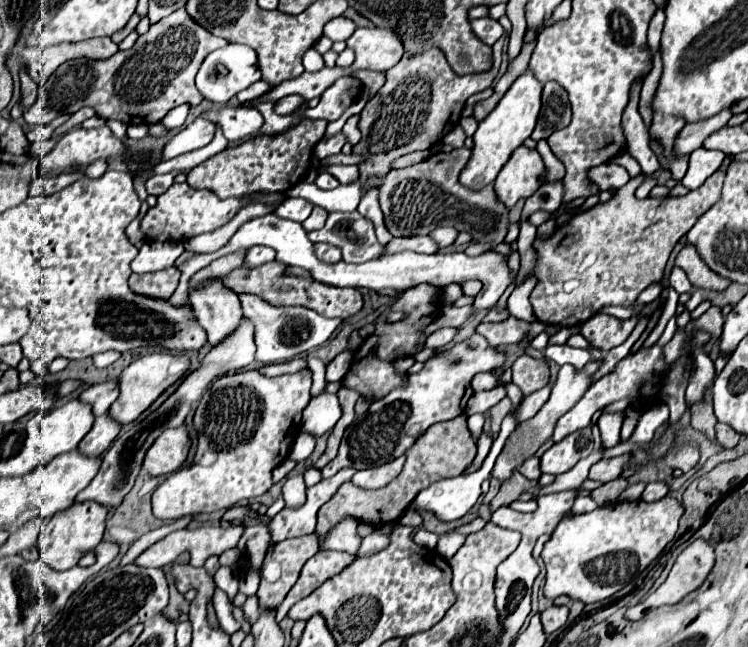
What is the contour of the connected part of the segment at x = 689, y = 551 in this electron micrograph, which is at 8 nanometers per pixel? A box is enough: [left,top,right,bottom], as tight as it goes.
[625,539,715,621]

